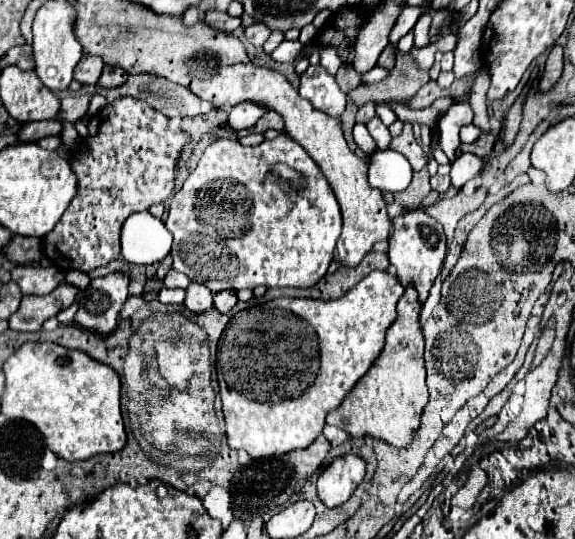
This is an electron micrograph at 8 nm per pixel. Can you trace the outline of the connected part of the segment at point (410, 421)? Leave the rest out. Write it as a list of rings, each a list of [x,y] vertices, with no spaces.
[[[413,284],[405,288],[397,304],[397,320],[387,330],[383,352],[375,358],[367,374],[353,386],[345,396],[339,408],[327,414],[327,424],[347,430],[353,438],[365,434],[381,438],[393,446],[407,446],[413,438],[413,432],[419,426],[419,416],[427,404],[427,386],[425,386],[425,366],[423,366],[423,334],[419,326],[421,304]]]

